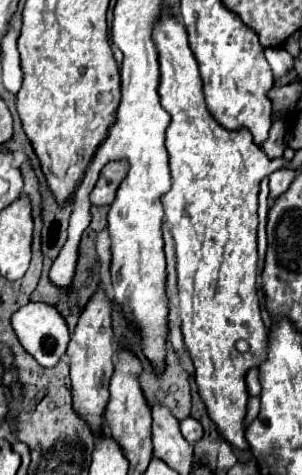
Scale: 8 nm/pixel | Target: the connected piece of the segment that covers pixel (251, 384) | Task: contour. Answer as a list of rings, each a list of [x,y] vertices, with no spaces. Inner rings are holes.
[[[250,369],[246,375],[246,387],[250,395],[260,395],[260,381],[258,381],[258,369]]]

